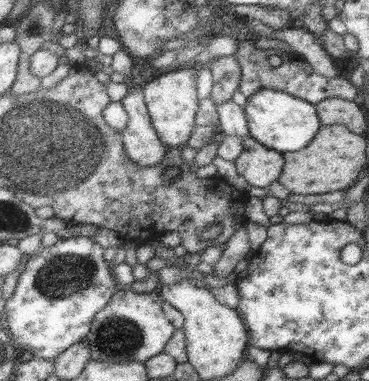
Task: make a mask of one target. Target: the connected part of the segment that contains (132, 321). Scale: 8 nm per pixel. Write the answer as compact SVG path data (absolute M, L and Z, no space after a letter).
M121 288L112 295L108 304L99 310L91 324L87 340L90 345L91 359L104 363L142 362L164 352L166 343L176 332L175 326L164 314L165 300L161 294L152 292L124 291Z

